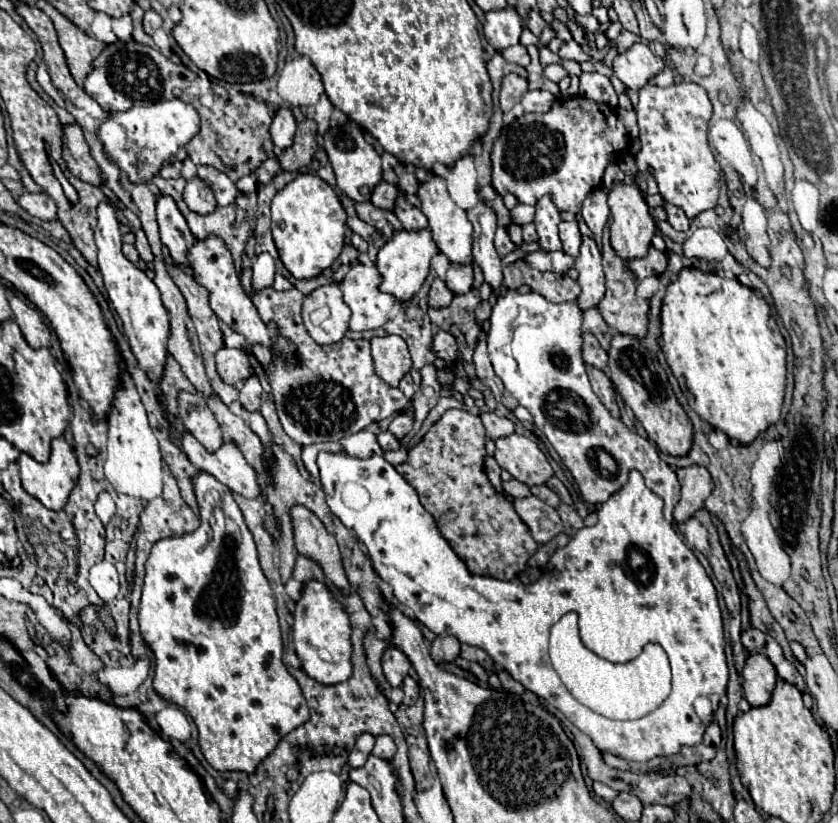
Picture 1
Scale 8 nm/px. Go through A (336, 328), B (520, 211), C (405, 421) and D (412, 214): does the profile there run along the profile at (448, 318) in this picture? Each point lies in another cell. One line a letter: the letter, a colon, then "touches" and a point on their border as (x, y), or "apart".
A: apart
B: apart
C: apart
D: apart

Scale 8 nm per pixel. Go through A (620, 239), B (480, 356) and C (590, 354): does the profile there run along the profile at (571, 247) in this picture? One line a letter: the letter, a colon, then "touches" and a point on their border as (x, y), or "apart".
A: apart
B: apart
C: apart

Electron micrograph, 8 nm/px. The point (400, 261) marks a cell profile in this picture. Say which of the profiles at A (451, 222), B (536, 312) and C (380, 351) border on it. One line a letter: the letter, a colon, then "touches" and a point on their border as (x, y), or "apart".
A: touches (433, 240)
B: apart
C: apart

